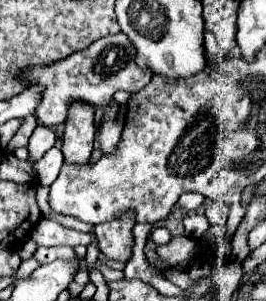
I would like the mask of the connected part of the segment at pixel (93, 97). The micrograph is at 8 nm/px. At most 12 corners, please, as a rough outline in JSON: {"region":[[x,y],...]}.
{"region":[[124,33],[54,65],[22,71],[42,85],[40,125],[66,123],[74,101],[106,107],[152,73],[132,61]]}

